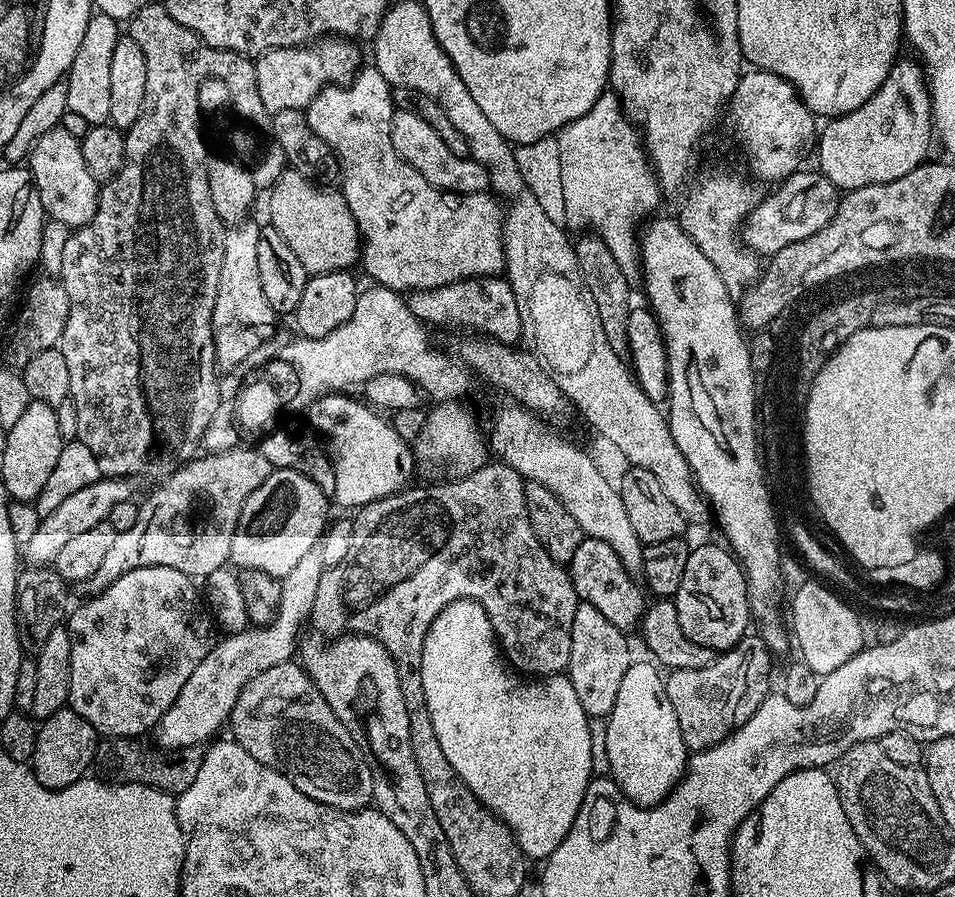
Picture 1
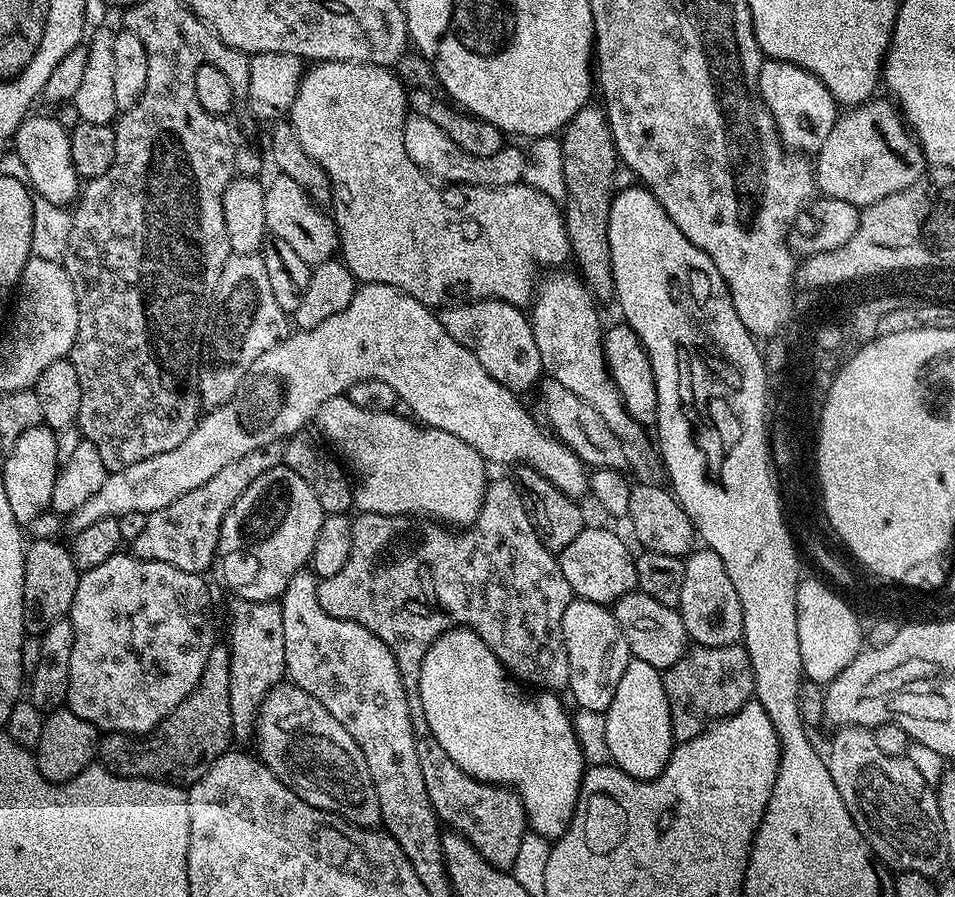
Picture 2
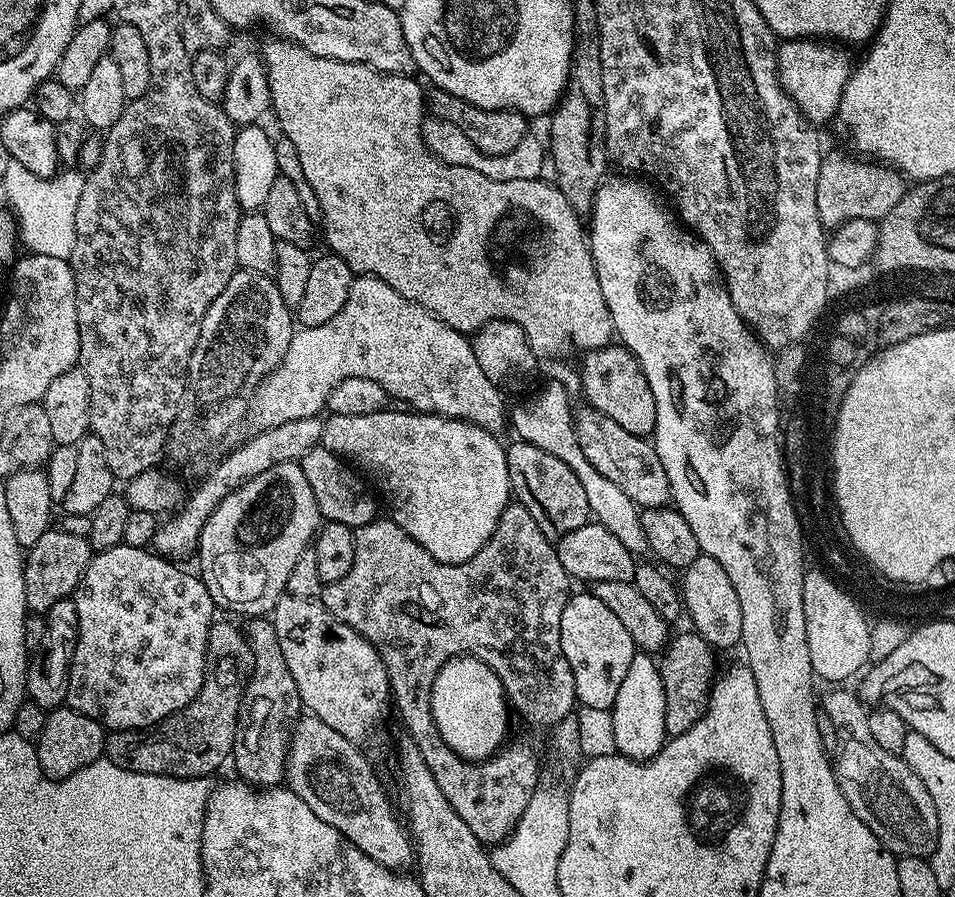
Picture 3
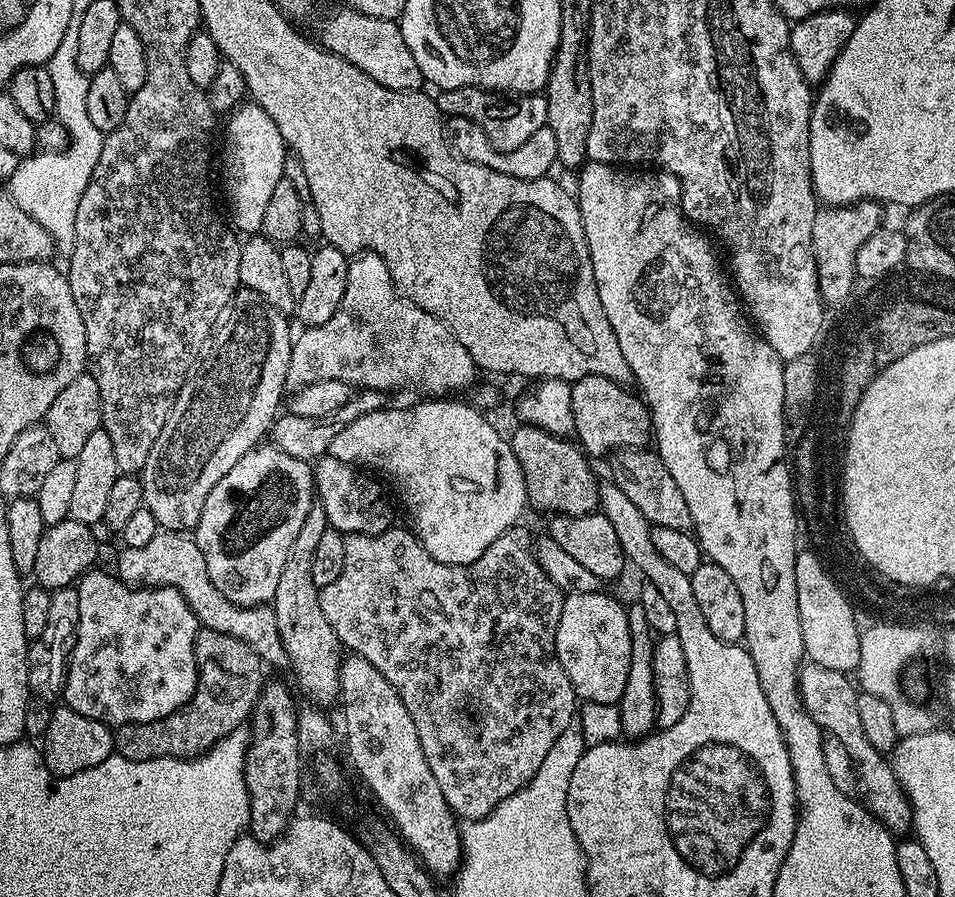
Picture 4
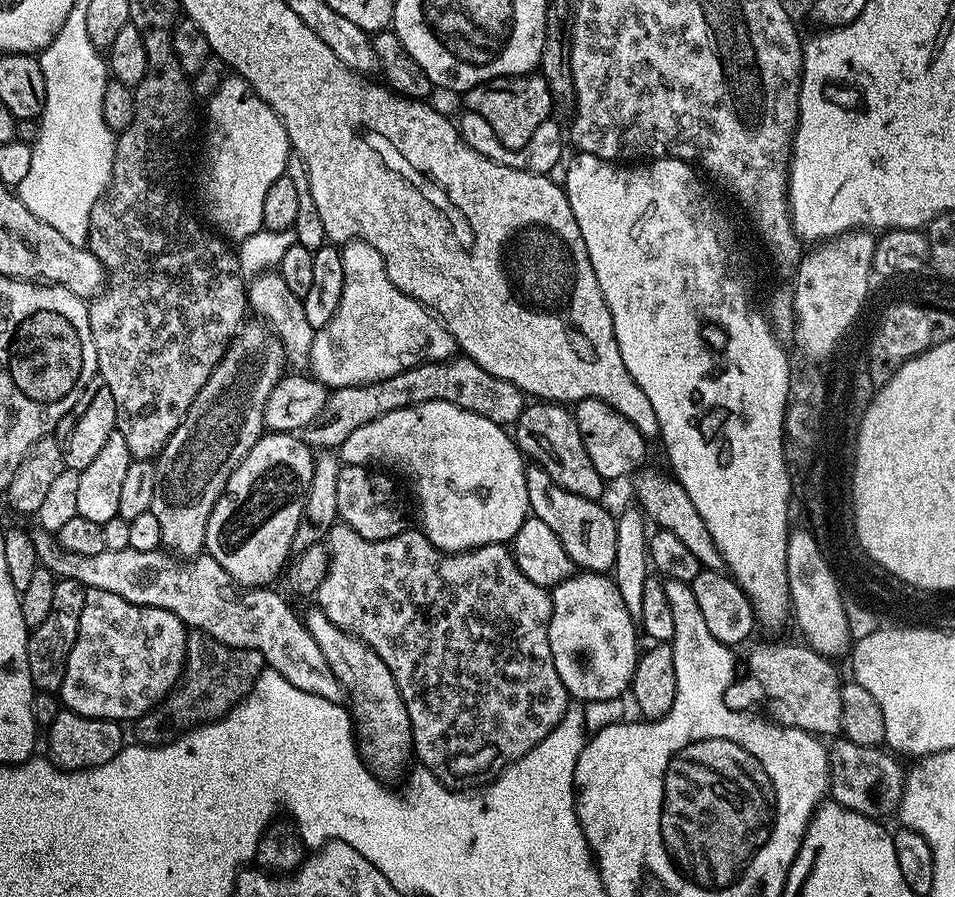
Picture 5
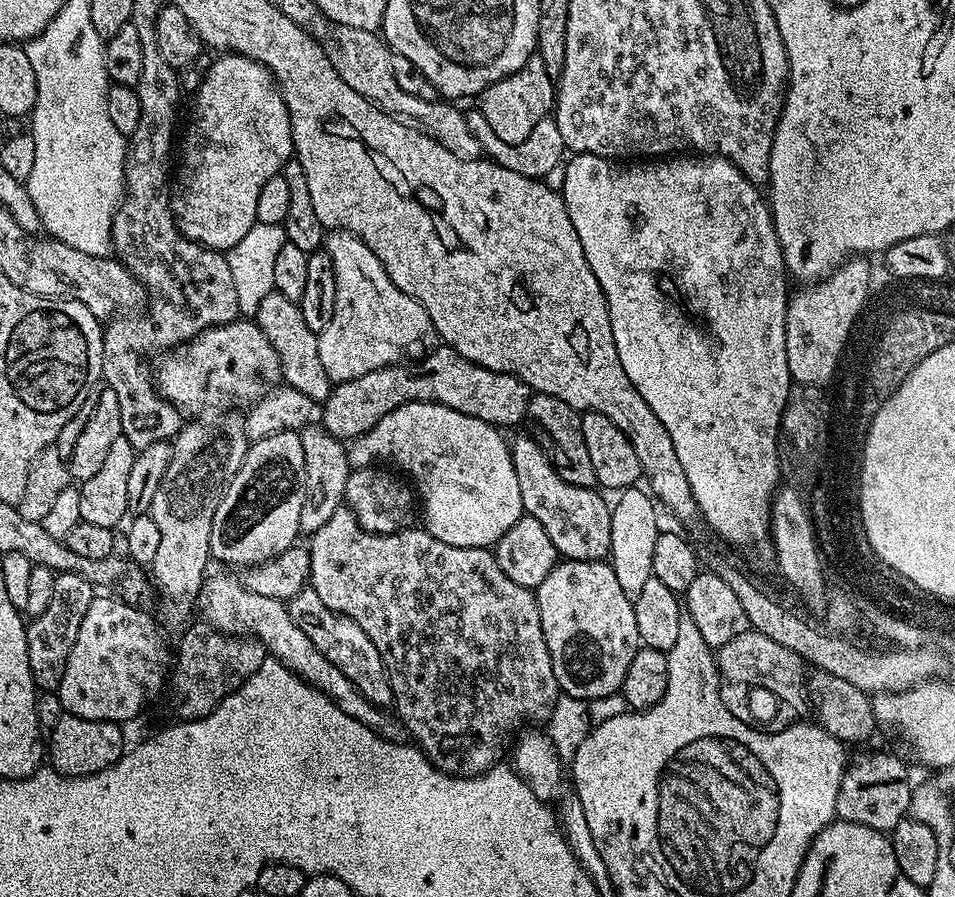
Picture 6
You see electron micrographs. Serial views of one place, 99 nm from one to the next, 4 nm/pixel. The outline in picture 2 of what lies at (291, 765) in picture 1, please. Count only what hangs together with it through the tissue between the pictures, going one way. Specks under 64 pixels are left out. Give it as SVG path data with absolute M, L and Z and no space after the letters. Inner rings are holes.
M281 682L268 691L256 713L255 744L258 759L310 806L334 812L359 828L372 830L380 824L378 794L374 794L374 782L358 742L342 730L342 722L318 698L297 684Z

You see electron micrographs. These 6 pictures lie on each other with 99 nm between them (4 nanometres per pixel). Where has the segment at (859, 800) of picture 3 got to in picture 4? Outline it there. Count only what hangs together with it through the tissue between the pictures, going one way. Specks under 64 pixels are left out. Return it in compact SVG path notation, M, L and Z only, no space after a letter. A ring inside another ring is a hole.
M808 662L800 670L800 697L804 709L811 714L814 722L827 735L838 738L842 746L846 746L846 754L850 754L856 770L858 792L862 803L877 820L882 821L893 834L908 834L913 831L912 801L904 793L898 782L891 763L885 753L874 750L870 742L866 742L866 734L862 734L862 721L858 714L858 688L847 675L838 670L826 670L826 666Z

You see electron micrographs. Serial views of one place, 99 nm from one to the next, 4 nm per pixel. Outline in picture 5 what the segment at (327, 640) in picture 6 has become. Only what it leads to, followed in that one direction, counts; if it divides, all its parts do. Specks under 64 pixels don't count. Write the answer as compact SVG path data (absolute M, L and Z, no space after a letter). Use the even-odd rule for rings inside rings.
M312 606L308 613L302 616L308 632L318 642L318 650L322 650L322 655L326 662L330 662L330 670L334 670L334 678L344 687L347 707L350 709L350 715L354 725L354 735L356 738L356 748L360 751L360 757L364 759L364 765L370 769L373 776L381 782L392 782L400 772L400 764L404 764L409 759L413 759L412 750L412 727L410 726L410 714L406 714L406 706L402 702L402 694L398 694L398 686L394 682L394 674L390 674L390 666L374 654L366 642L354 638L349 632L344 632L326 614L319 606Z

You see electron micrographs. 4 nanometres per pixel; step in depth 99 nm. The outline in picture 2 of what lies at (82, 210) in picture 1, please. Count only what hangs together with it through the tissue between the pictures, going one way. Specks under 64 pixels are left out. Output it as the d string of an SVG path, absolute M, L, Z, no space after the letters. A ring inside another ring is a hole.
M29 115L18 126L14 137L15 155L22 158L22 166L26 166L28 175L27 183L39 199L61 206L71 205L82 191L82 178L74 170L74 158L70 158L69 129L62 127L55 115L36 115Z

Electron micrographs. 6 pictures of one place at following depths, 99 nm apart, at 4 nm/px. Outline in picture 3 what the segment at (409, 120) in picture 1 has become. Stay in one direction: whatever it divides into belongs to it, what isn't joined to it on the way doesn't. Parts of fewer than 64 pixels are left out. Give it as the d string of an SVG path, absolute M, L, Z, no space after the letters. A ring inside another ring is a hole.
M428 114L425 115L424 125L422 126L422 138L424 144L442 162L450 166L466 166L470 170L478 170L478 174L486 174L486 178L494 178L498 182L518 182L519 180L539 180L542 177L542 166L546 163L546 144L543 139L540 140L536 134L529 134L510 150L510 154L482 154L458 126L451 122L446 122L442 118Z

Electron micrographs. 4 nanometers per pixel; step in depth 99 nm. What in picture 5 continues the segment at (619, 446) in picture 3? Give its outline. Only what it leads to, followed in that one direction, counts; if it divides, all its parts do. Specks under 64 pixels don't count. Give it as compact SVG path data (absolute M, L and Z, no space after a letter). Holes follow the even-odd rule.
M644 466L631 477L630 483L636 491L636 500L640 512L644 514L649 521L656 523L657 529L665 528L670 530L670 534L678 534L682 538L682 543L686 545L698 558L698 562L707 571L718 572L724 568L724 559L719 553L719 548L714 544L710 536L710 531L706 530L706 525L702 522L701 514L694 508L690 495L680 485L674 475L667 471L659 472L656 468Z

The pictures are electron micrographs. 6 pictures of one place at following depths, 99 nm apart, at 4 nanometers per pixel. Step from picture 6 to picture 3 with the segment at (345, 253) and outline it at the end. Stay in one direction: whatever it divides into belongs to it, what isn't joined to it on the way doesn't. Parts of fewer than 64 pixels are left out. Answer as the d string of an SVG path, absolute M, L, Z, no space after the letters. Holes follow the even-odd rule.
M357 275L352 282L352 289L348 295L346 306L342 306L342 310L338 310L338 314L334 314L334 318L330 318L330 322L322 322L322 326L314 326L313 328L301 327L299 331L293 335L290 346L284 355L284 361L281 362L273 372L265 376L260 381L260 385L256 388L256 395L252 397L250 405L250 420L256 423L257 429L273 428L274 426L282 426L282 422L290 422L294 418L310 418L311 416L320 416L325 411L330 396L330 390L334 390L334 386L338 386L338 382L342 382L346 378L371 378L373 382L378 382L378 386L382 386L382 390L388 392L389 397L405 400L409 409L417 412L434 412L438 416L449 416L455 420L467 420L470 424L476 424L479 428L484 428L487 432L493 434L499 433L499 428L506 424L506 404L504 408L505 397L500 389L494 386L494 382L490 382L490 378L486 378L486 374L482 374L482 366L478 366L478 358L474 358L474 350L472 349L472 341L467 335L453 328L447 328L443 322L434 314L430 314L424 307L417 304L415 300L407 300L402 298L402 294L398 294L398 290L394 290L390 286L386 286L386 282L382 282L376 276Z

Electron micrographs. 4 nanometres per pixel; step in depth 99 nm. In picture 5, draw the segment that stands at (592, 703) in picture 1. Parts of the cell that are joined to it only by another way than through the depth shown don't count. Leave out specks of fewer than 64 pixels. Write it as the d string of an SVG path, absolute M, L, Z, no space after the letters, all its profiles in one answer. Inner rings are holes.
M581 571L552 588L550 595L550 654L554 654L558 678L562 678L569 697L576 702L623 697L629 691L636 669L638 624L630 610L626 610L626 602L622 602L613 577Z

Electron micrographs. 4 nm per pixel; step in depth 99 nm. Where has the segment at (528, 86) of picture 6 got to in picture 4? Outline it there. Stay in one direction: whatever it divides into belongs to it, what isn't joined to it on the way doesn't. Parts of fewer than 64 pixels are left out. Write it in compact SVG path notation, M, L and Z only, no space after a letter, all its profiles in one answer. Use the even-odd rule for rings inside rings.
M458 86L437 91L434 99L441 116L466 118L474 122L474 126L481 128L482 134L490 138L495 148L503 152L518 150L518 146L525 144L548 123L548 98L540 92L512 95L494 92L490 88Z

